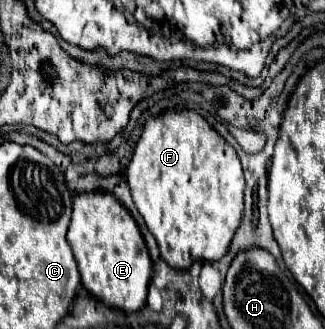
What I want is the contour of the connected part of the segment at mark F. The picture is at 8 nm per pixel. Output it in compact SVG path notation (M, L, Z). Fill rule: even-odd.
M167 111L151 117L135 145L131 165L127 167L127 183L133 201L155 235L161 257L173 269L189 269L195 261L219 261L231 245L235 231L243 219L243 171L235 149L195 111Z

